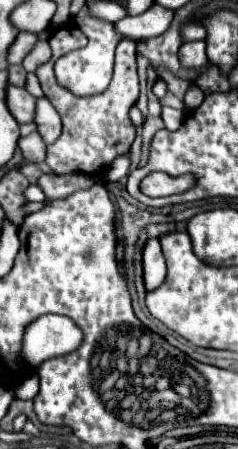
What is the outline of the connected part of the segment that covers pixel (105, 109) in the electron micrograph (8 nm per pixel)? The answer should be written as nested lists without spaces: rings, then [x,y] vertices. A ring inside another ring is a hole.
[[[63,26],[55,30],[49,38],[49,46],[53,50],[53,56],[49,62],[45,62],[41,68],[37,68],[37,78],[41,82],[41,88],[49,102],[55,106],[63,120],[63,132],[47,150],[47,166],[55,174],[87,174],[87,176],[99,176],[103,174],[109,164],[123,154],[129,154],[131,144],[135,140],[135,126],[129,118],[129,110],[139,98],[139,80],[137,80],[137,66],[135,66],[135,42],[125,38],[117,46],[117,58],[115,58],[115,74],[109,88],[95,96],[75,96],[63,86],[55,86],[55,74],[51,72],[51,62],[55,62],[55,56],[63,56],[65,52],[79,50],[88,43],[88,39],[75,26]]]

